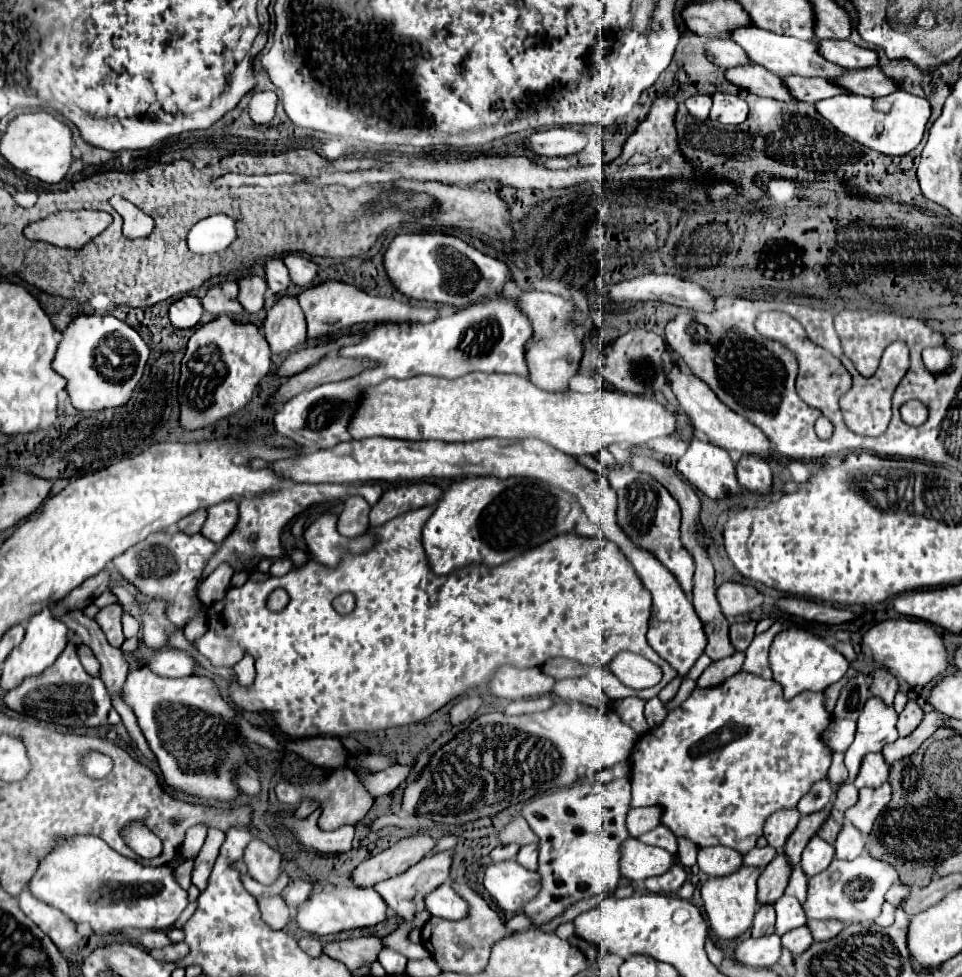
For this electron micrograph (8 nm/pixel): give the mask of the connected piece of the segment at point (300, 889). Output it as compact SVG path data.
M295 877L289 881L289 885L281 891L281 897L287 901L289 907L299 907L299 903L303 903L313 891L313 883L301 877Z

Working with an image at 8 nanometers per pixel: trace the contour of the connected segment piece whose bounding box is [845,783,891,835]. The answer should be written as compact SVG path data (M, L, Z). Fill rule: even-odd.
M883 783L877 789L861 789L859 791L859 803L845 811L845 819L853 823L863 835L869 835L873 829L873 823L877 815L885 809L885 805L891 801L891 785Z

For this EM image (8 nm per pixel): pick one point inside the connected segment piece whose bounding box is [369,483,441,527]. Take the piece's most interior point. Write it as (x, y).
(394, 502)

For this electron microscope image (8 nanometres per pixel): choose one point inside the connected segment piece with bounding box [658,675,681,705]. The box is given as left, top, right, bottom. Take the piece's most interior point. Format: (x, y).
(668, 691)

